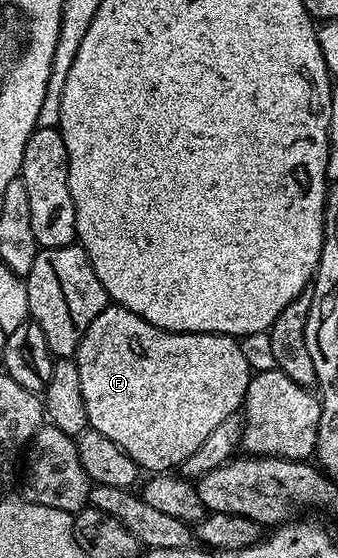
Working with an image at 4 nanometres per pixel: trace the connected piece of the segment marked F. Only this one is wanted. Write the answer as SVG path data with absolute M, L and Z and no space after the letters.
M113 303L107 304L106 309L100 311L100 315L96 315L96 319L92 319L88 331L84 331L84 339L80 339L78 344L76 362L80 375L80 390L83 391L84 407L87 408L89 428L100 431L100 435L108 435L108 439L112 439L112 443L120 446L138 464L139 470L149 471L151 474L177 470L186 462L188 455L192 455L192 451L196 451L200 447L200 443L204 443L204 439L208 439L208 435L212 435L212 430L215 427L220 427L220 423L224 423L224 419L235 416L243 408L248 383L252 376L252 370L248 367L248 359L244 359L244 351L235 338L225 337L219 333L173 333L167 329L156 327L152 323L140 319L140 315L128 311L122 305Z

